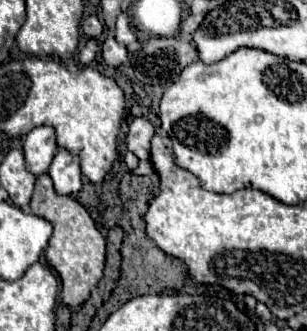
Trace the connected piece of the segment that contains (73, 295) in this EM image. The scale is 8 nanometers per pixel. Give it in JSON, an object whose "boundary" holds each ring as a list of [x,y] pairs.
{"boundary":[[[48,175],[36,177],[36,187],[34,187],[34,193],[30,199],[30,211],[34,215],[50,221],[54,227],[54,233],[50,237],[50,243],[48,243],[44,255],[62,279],[60,293],[62,293],[64,305],[68,305],[68,307],[82,305],[90,297],[90,289],[102,279],[106,239],[96,229],[88,211],[74,197],[62,197],[54,191],[52,179]]]}

